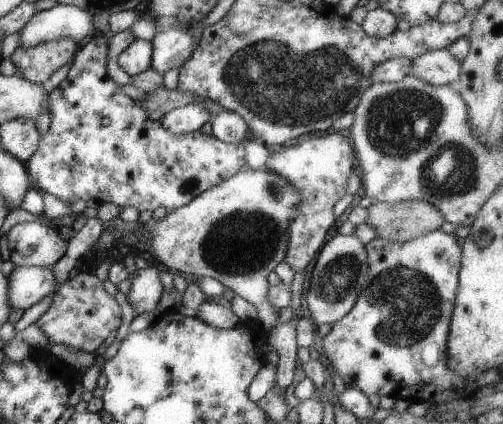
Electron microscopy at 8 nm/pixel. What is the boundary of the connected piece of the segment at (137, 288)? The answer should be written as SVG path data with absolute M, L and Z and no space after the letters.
M149 265L138 270L131 278L131 289L126 295L127 301L132 306L134 316L158 310L156 305L164 292L160 281L160 270Z

